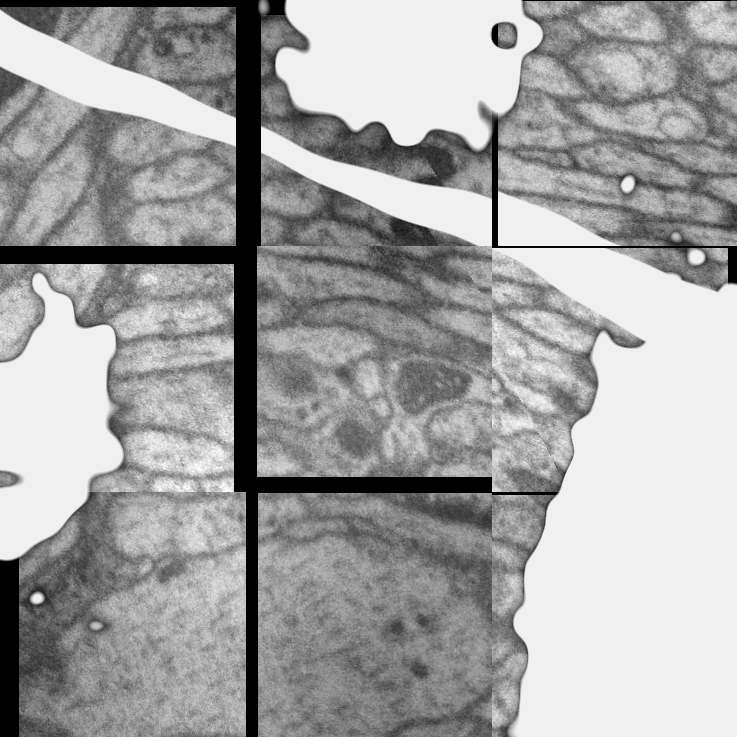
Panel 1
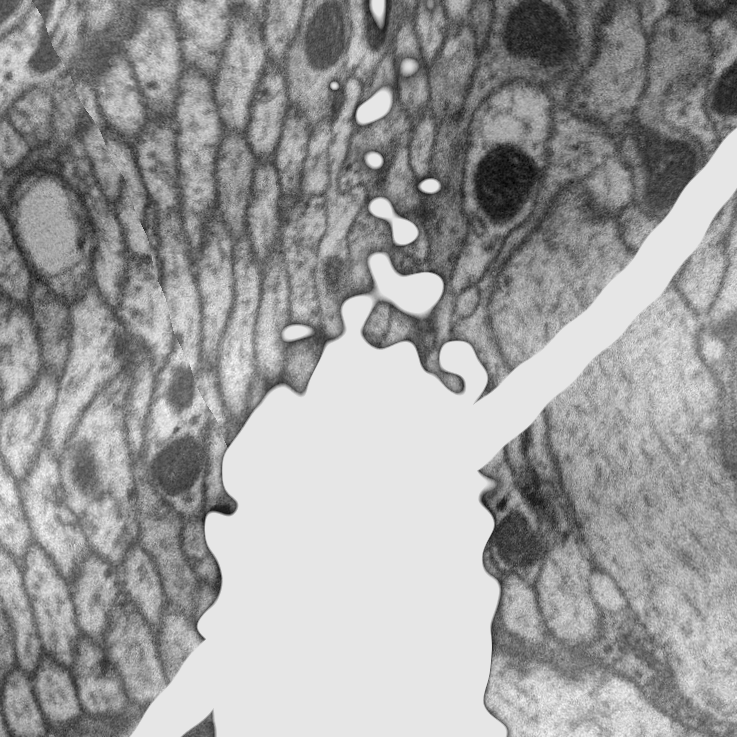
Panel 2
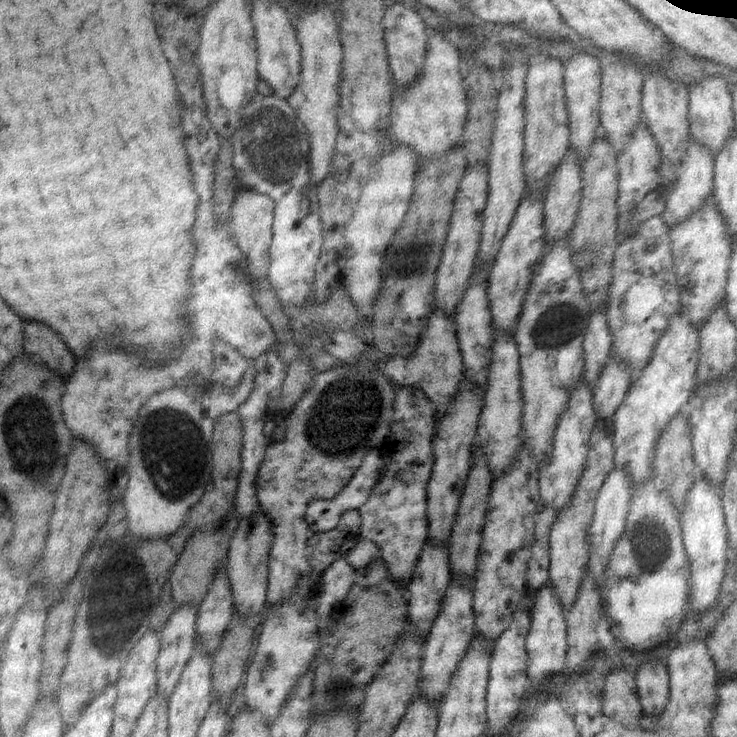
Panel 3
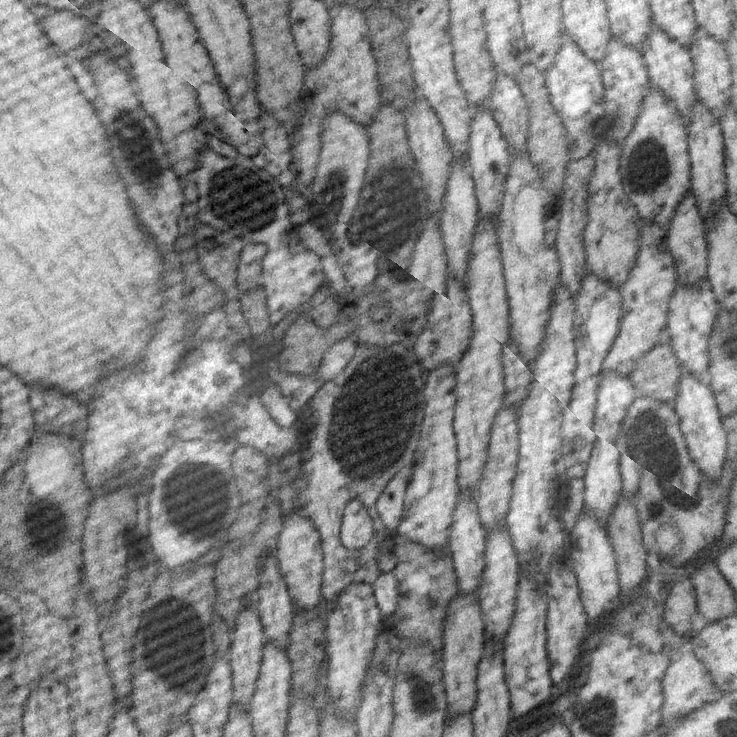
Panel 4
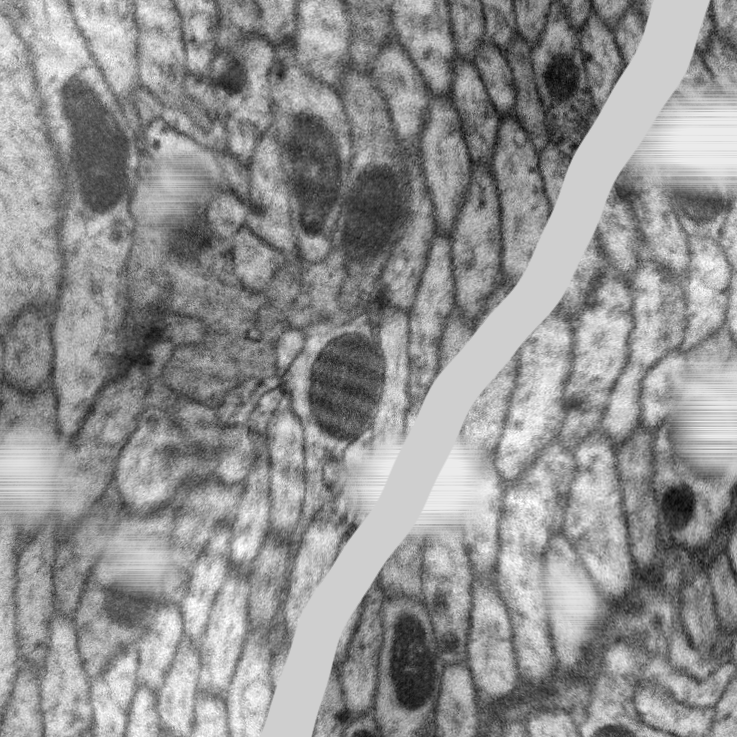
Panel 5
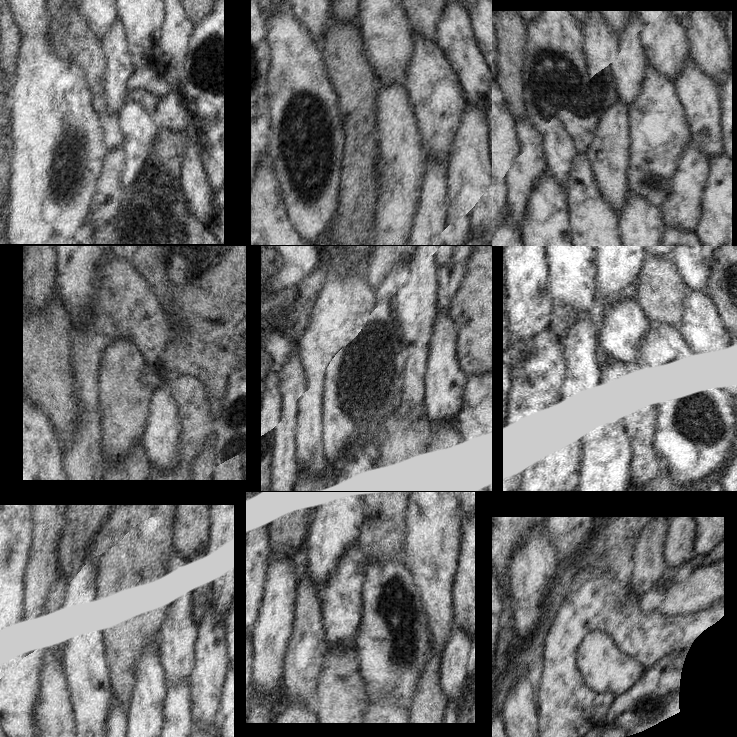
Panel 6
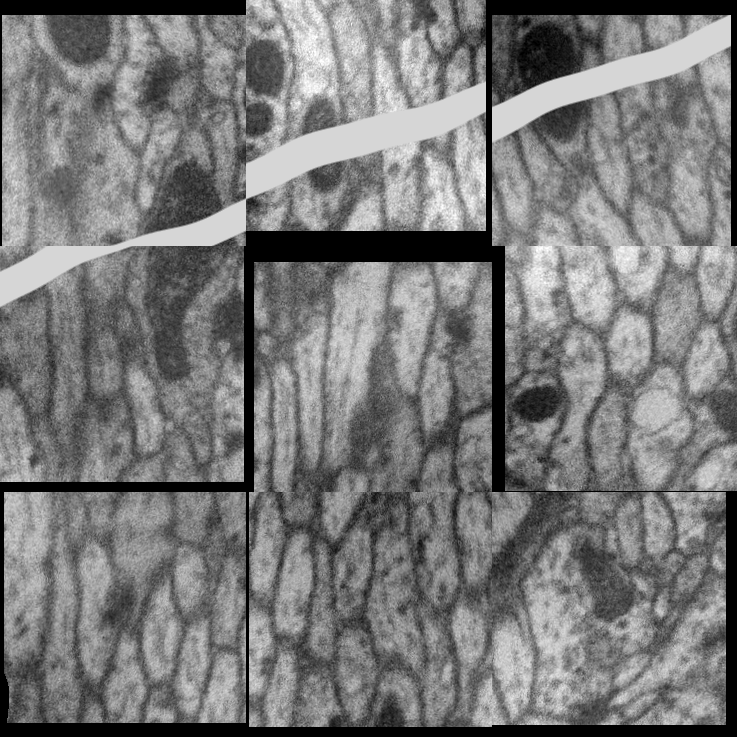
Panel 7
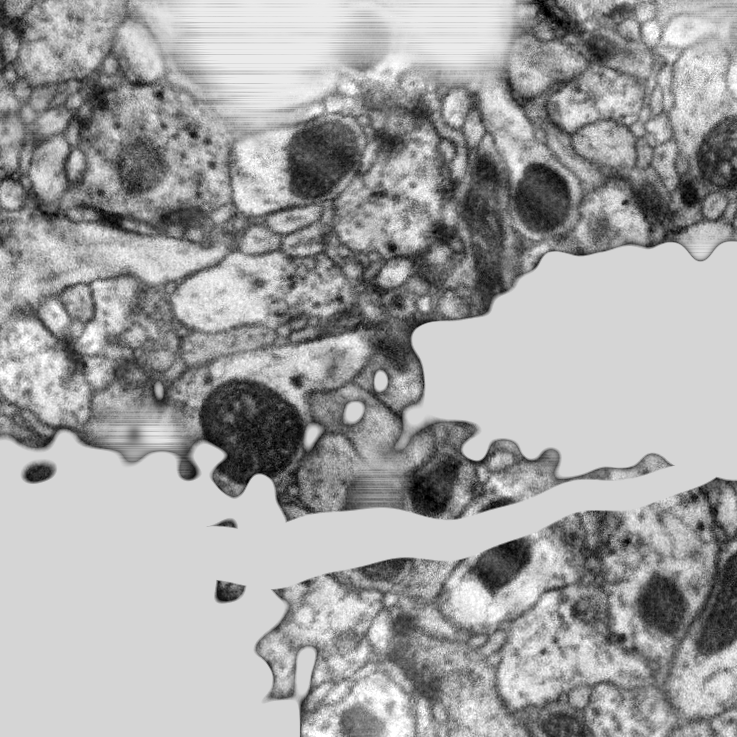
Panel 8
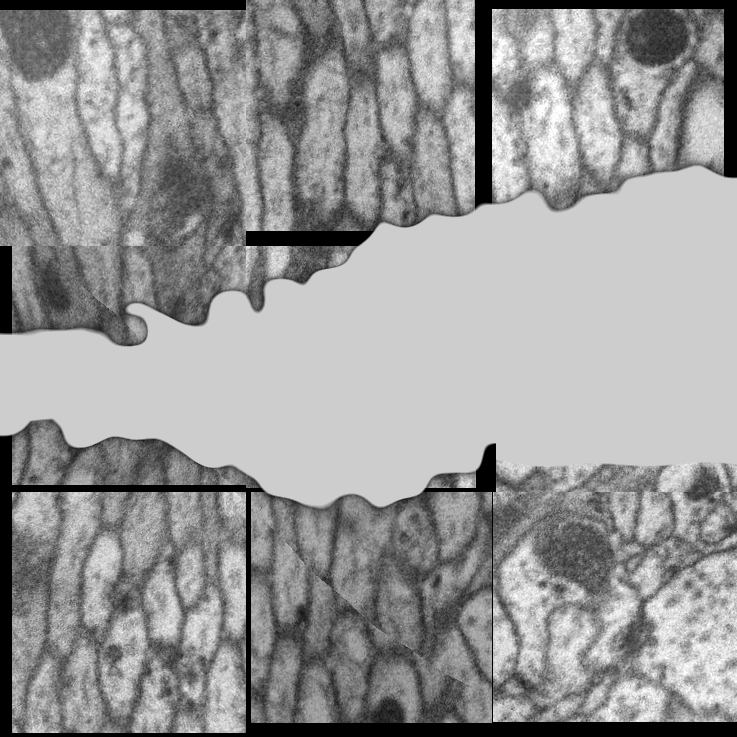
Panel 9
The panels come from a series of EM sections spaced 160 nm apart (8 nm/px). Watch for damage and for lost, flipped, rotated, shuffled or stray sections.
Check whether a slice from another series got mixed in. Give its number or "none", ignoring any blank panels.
8

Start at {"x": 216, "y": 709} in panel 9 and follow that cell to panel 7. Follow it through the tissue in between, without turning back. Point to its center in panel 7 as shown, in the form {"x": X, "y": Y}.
{"x": 219, "y": 718}

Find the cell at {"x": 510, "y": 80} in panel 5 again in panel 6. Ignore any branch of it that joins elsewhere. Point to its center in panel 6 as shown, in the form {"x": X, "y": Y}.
{"x": 491, "y": 27}

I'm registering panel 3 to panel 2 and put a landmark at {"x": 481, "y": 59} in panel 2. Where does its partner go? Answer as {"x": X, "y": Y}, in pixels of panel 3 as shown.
{"x": 169, "y": 597}

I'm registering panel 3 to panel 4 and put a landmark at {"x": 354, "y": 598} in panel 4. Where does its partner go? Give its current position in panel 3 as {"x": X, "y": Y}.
{"x": 299, "y": 573}

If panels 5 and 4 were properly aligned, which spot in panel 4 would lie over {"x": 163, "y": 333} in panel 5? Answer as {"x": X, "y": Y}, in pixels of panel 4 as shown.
{"x": 187, "y": 354}

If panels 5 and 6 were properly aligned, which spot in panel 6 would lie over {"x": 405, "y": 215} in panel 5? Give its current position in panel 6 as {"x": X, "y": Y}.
{"x": 405, "y": 192}

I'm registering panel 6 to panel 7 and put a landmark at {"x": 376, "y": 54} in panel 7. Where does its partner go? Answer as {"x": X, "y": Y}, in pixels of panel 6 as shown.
{"x": 362, "y": 40}

